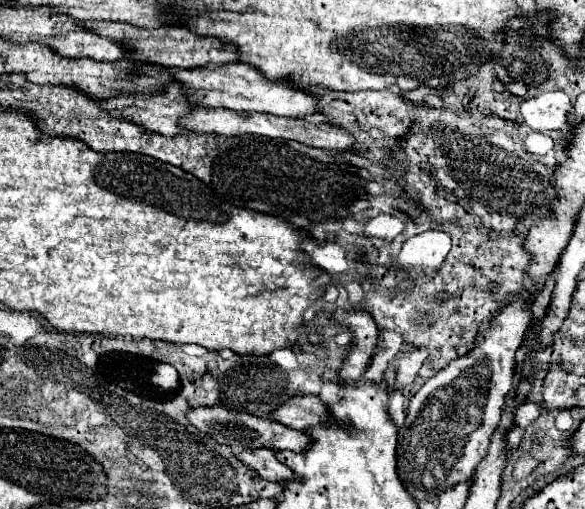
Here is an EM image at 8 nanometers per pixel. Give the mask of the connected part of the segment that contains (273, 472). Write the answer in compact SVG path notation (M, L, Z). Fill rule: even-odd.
M246 449L242 453L236 455L244 467L248 467L250 471L254 471L258 477L268 479L268 481L286 481L290 477L294 477L294 473L290 469L286 469L282 463L276 461L276 453L270 449Z

